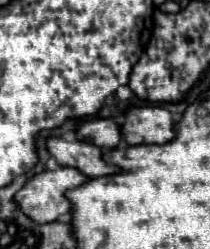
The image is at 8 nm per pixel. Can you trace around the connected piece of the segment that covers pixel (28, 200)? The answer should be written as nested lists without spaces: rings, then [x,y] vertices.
[[[72,167],[38,173],[18,193],[16,201],[22,211],[36,223],[52,223],[60,215],[72,213],[72,203],[66,197],[68,189],[76,189],[90,181],[84,173]]]

